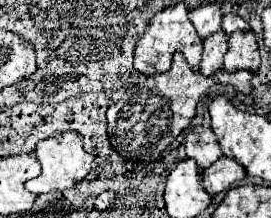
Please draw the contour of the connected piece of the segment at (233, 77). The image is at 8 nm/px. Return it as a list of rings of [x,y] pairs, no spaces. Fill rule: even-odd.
[[[223,69],[218,72],[221,73],[221,82],[218,83],[227,85],[232,85],[235,90],[239,90],[239,92],[243,92],[243,94],[249,94],[251,92],[251,78],[253,78],[253,74],[251,72],[247,72],[247,70],[237,70],[237,72],[233,72],[233,74],[225,72]]]

